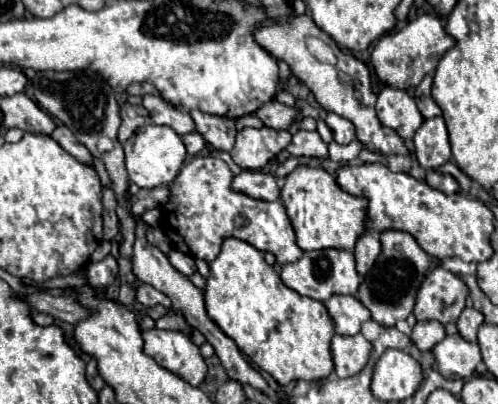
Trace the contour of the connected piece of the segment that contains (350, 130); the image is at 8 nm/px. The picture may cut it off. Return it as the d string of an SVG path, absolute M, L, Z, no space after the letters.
M329 112L327 118L325 118L325 122L331 128L333 140L337 144L349 144L351 140L355 140L355 128L353 128L353 124L347 118L341 118L341 116Z

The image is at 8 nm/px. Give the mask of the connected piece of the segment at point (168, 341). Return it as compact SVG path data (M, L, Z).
M141 330L145 340L145 354L155 358L163 368L179 374L191 386L199 386L207 376L205 360L199 348L185 336L173 330Z

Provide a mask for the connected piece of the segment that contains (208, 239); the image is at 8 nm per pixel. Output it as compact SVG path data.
M195 158L185 164L177 174L171 186L171 198L161 208L165 234L171 240L175 250L211 262L217 258L221 242L229 236L235 236L243 242L249 242L261 252L275 254L279 264L297 262L303 256L303 250L295 244L295 232L287 218L287 212L279 200L265 202L255 200L245 194L231 192L233 174L227 164L219 158Z

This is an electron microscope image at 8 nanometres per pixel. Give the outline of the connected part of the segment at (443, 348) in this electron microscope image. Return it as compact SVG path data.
M459 334L445 336L439 344L433 346L433 356L437 370L443 378L469 380L481 362L479 346L463 340Z

